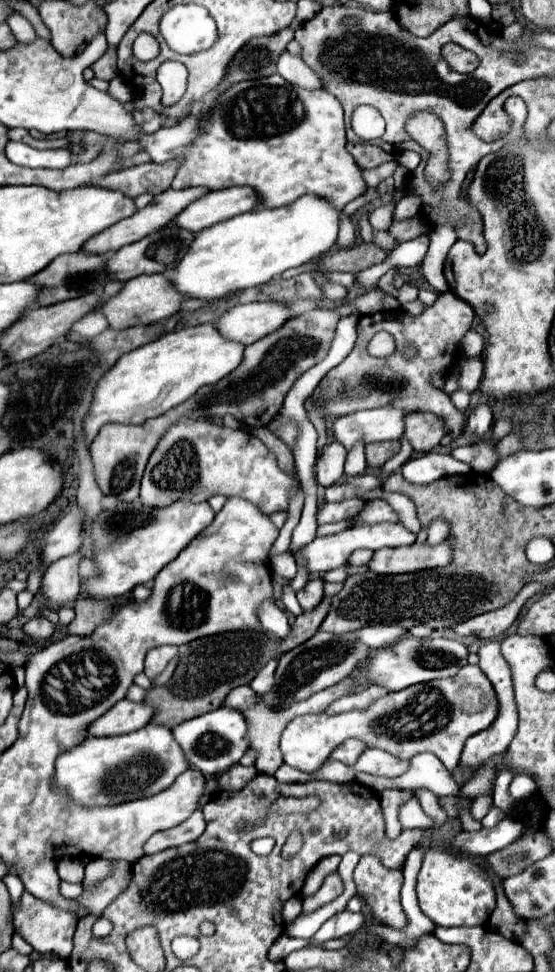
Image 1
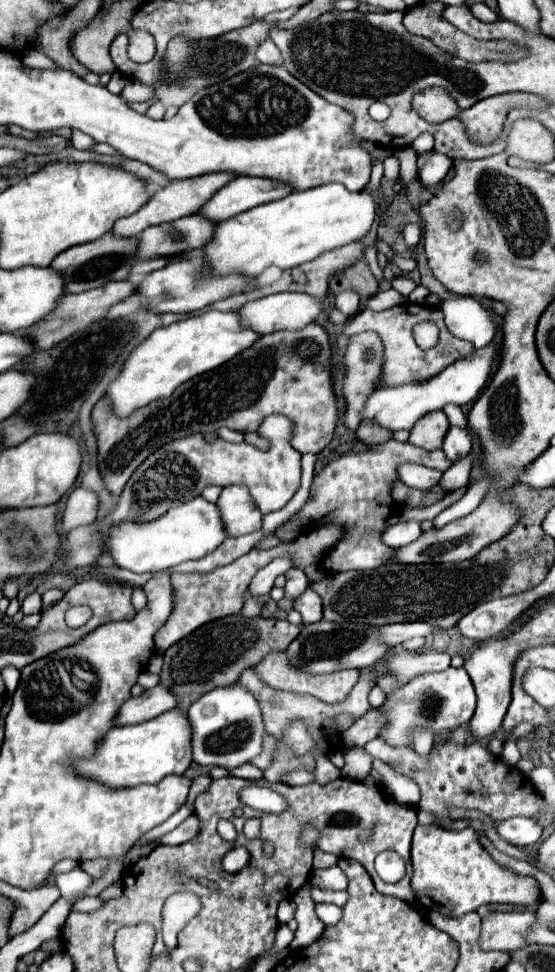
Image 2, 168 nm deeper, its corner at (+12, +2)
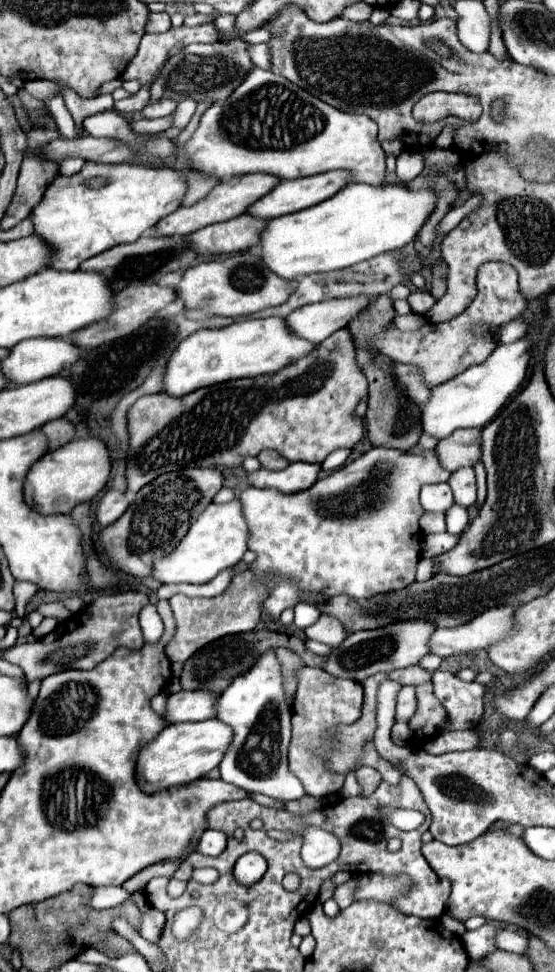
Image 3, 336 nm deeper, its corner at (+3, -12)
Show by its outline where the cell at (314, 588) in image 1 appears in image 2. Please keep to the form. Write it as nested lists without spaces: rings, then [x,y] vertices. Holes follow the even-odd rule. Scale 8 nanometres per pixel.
[[[307,588],[305,594],[293,602],[293,608],[303,616],[303,622],[305,622],[305,624],[319,622],[319,620],[323,618],[321,598],[319,598],[315,592],[311,592],[311,588]]]

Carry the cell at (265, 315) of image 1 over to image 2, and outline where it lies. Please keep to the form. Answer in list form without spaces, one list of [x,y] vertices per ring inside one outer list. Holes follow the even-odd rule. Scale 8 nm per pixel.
[[[283,292],[255,300],[239,310],[241,322],[259,334],[301,330],[323,310],[323,300],[305,292]]]

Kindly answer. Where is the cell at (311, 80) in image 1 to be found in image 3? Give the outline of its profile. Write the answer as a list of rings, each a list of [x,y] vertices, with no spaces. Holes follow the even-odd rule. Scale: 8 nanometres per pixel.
[[[250,44],[250,56],[252,56],[252,62],[262,68],[262,70],[272,70],[272,54],[268,50],[268,44]]]

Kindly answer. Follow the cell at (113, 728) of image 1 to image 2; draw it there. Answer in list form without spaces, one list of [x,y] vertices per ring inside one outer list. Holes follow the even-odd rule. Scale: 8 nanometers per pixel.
[[[159,684],[151,690],[145,690],[141,696],[127,700],[121,712],[117,714],[117,724],[125,726],[125,724],[139,724],[151,720],[167,710],[177,708],[177,704],[179,704],[177,696]]]

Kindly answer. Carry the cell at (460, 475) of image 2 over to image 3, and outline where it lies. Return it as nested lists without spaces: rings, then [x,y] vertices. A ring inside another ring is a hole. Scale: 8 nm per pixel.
[[[454,504],[448,512],[446,512],[446,526],[450,534],[462,534],[464,528],[468,524],[468,510],[464,510],[464,506]]]

